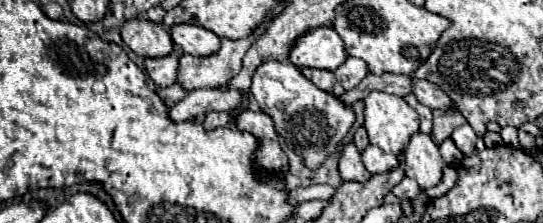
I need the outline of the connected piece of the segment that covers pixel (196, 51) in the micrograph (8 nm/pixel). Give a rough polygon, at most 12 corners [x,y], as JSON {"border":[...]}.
{"border":[[187,23],[171,27],[181,53],[213,55],[221,37]]}

